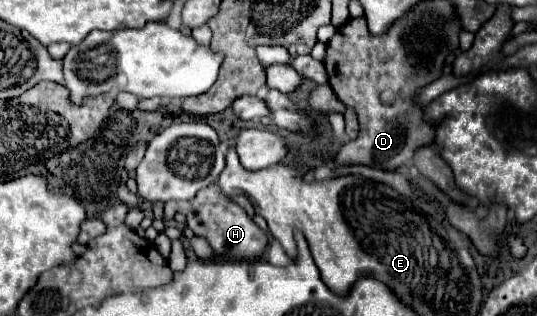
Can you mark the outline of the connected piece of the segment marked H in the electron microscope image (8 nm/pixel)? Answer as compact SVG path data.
M207 186L207 190L199 190L199 194L191 200L191 208L187 212L187 226L197 234L207 238L211 248L221 258L259 258L267 248L267 234L247 216L247 212L229 200L219 186Z

